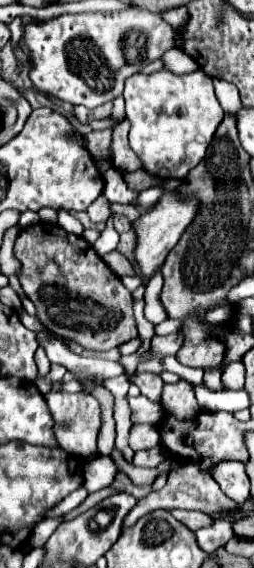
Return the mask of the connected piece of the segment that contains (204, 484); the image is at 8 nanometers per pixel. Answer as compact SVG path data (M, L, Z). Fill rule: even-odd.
M177 461L173 465L173 469L169 471L169 479L167 479L167 485L161 489L161 491L153 491L151 495L139 499L137 507L125 517L125 527L127 525L133 525L139 517L151 513L151 511L157 511L157 509L193 509L193 511L203 511L207 515L211 513L225 513L225 511L231 511L235 509L237 505L219 489L219 485L213 481L213 477L205 471L201 471L201 467L197 467L193 461Z

